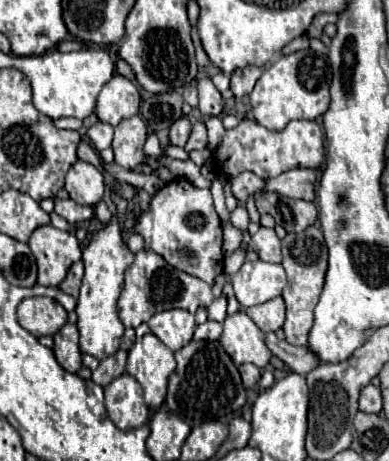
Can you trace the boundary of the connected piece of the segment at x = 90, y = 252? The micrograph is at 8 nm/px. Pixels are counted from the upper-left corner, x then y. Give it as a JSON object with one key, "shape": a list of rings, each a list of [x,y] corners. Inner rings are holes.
{"shape":[[[116,220],[108,222],[108,226],[102,226],[100,230],[92,232],[88,246],[84,246],[84,250],[82,250],[84,278],[82,278],[78,304],[76,304],[80,350],[98,360],[112,356],[120,348],[124,326],[118,318],[118,298],[120,298],[120,292],[124,286],[124,272],[132,260],[134,260],[134,254],[122,240],[122,228],[120,228],[120,222],[116,222]]]}

